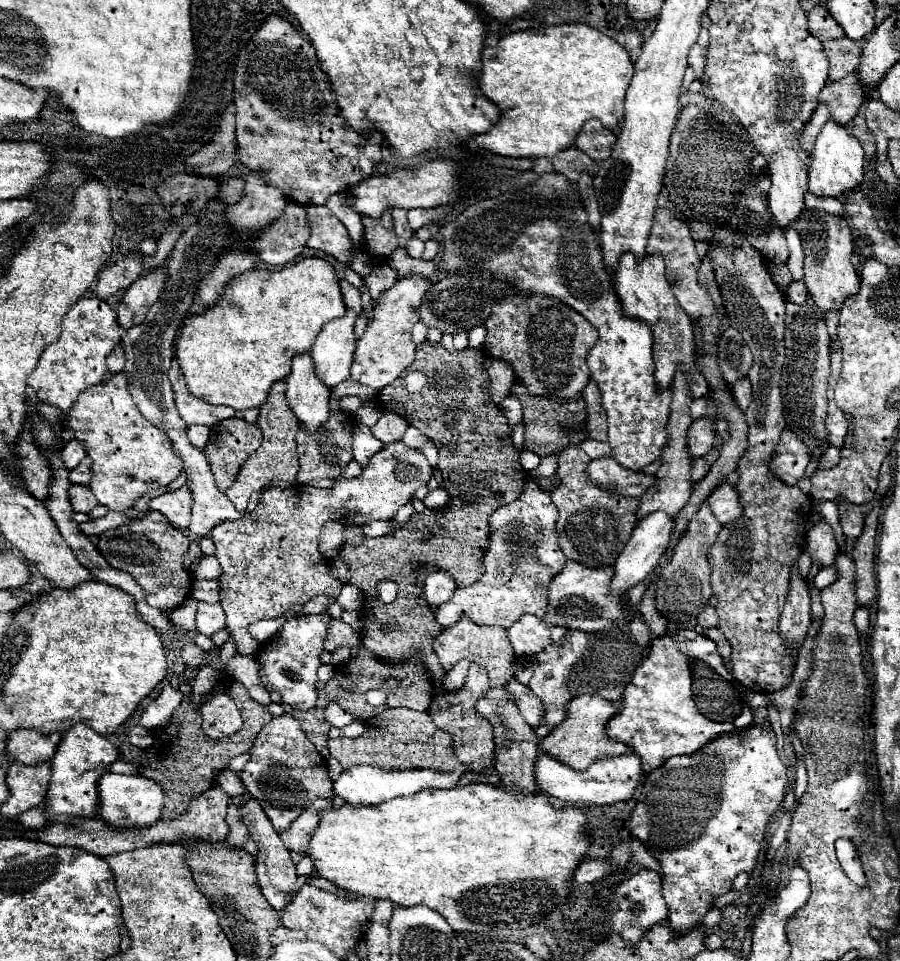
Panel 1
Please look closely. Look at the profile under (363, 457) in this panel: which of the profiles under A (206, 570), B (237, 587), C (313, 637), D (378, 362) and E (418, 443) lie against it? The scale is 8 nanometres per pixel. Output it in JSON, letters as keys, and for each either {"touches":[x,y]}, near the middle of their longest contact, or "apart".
{"A":"apart","B":{"touches":[372,456]},"C":"apart","D":"apart","E":"apart"}

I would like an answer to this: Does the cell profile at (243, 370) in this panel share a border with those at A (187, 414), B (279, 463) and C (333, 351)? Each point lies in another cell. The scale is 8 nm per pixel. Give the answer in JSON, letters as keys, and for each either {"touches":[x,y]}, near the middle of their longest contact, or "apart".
{"A":{"touches":[198,396]},"B":{"touches":[269,390]},"C":{"touches":[323,325]}}

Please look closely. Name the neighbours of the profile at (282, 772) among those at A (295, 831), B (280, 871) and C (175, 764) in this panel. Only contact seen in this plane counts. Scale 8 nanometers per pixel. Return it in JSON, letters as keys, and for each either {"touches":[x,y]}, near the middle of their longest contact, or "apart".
{"A":{"touches":[304,810]},"B":{"touches":[265,814]},"C":{"touches":[259,732]}}

